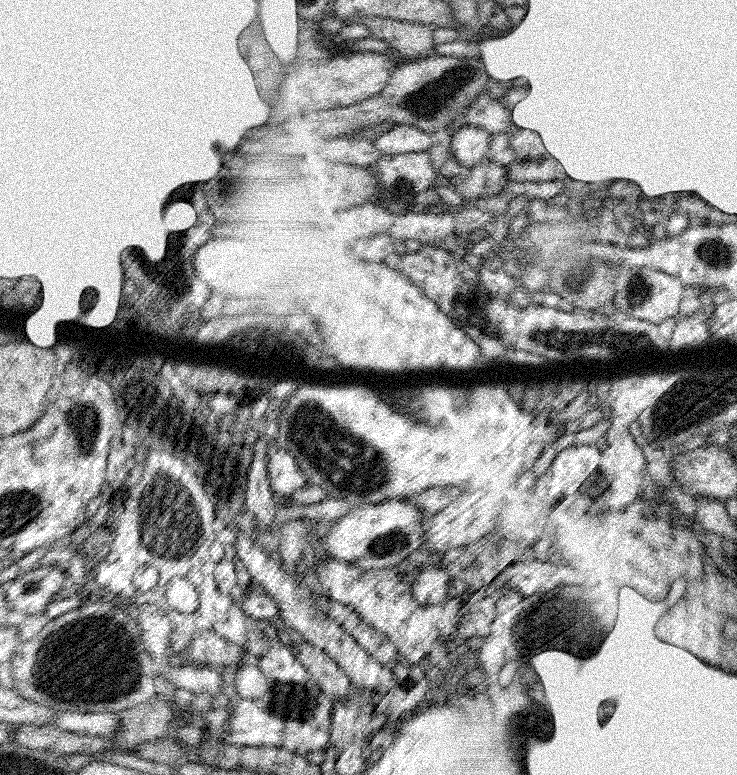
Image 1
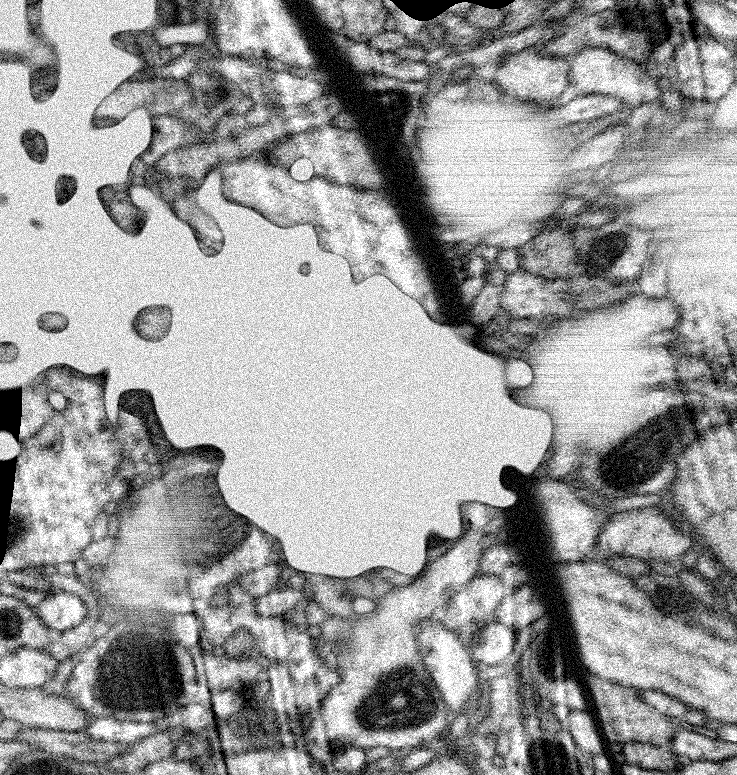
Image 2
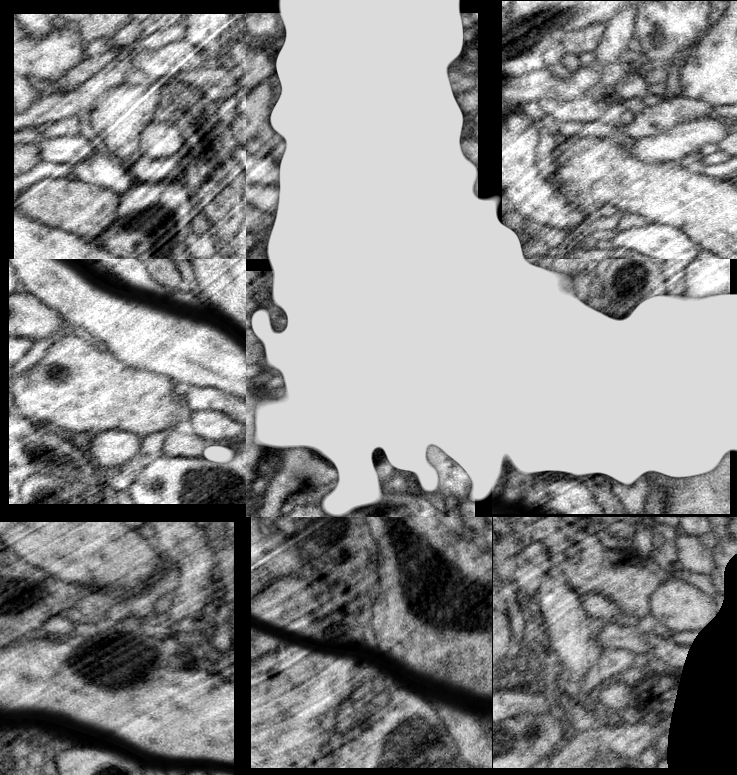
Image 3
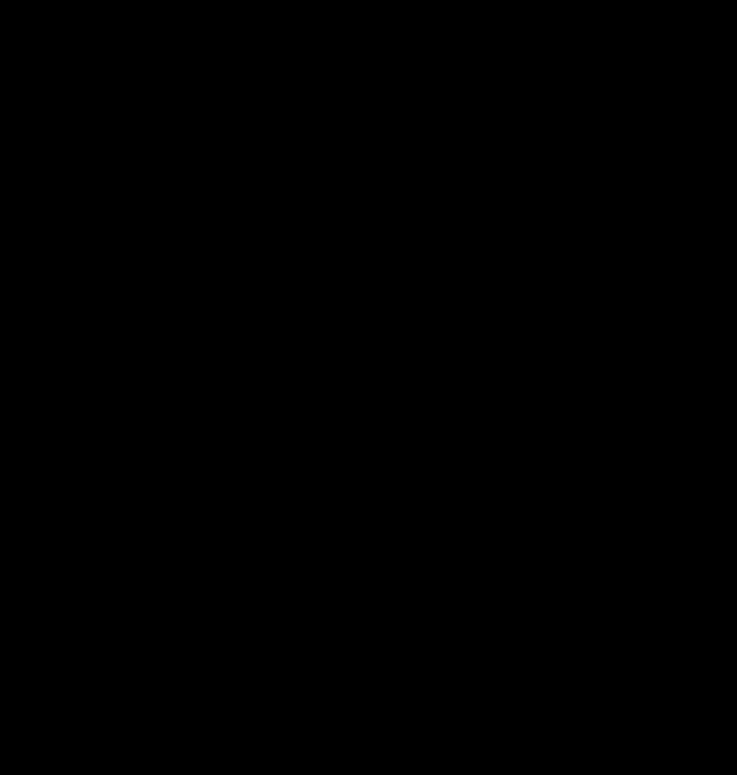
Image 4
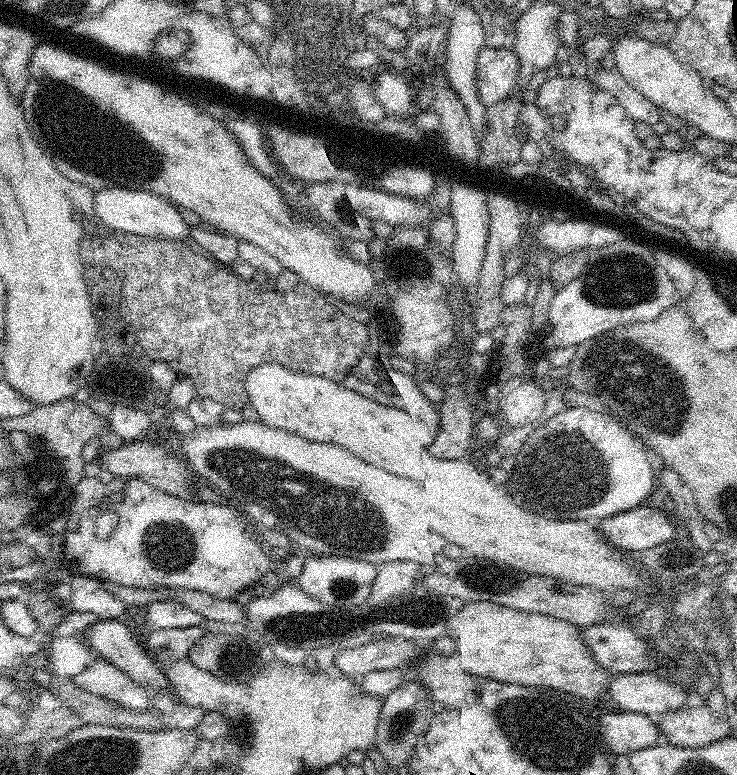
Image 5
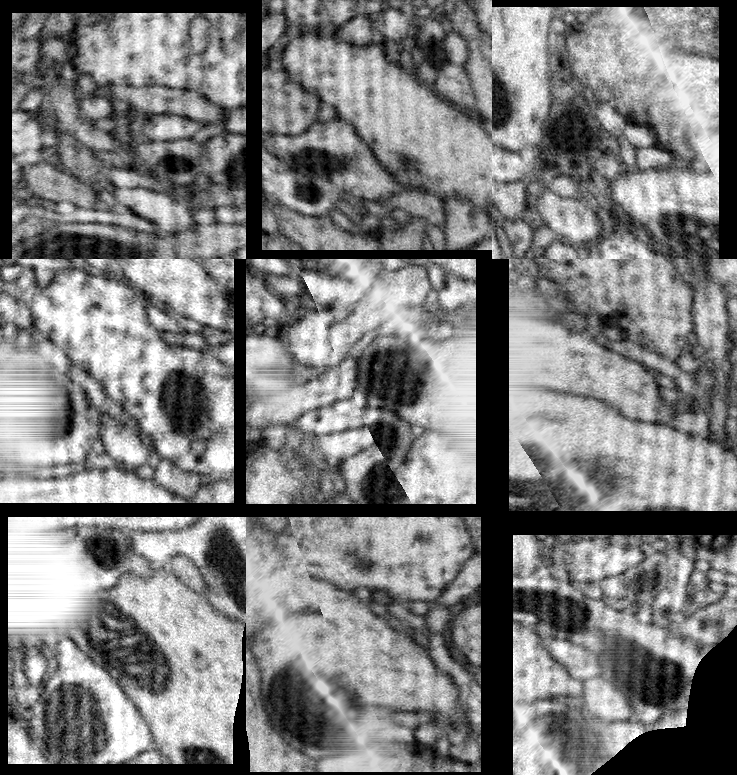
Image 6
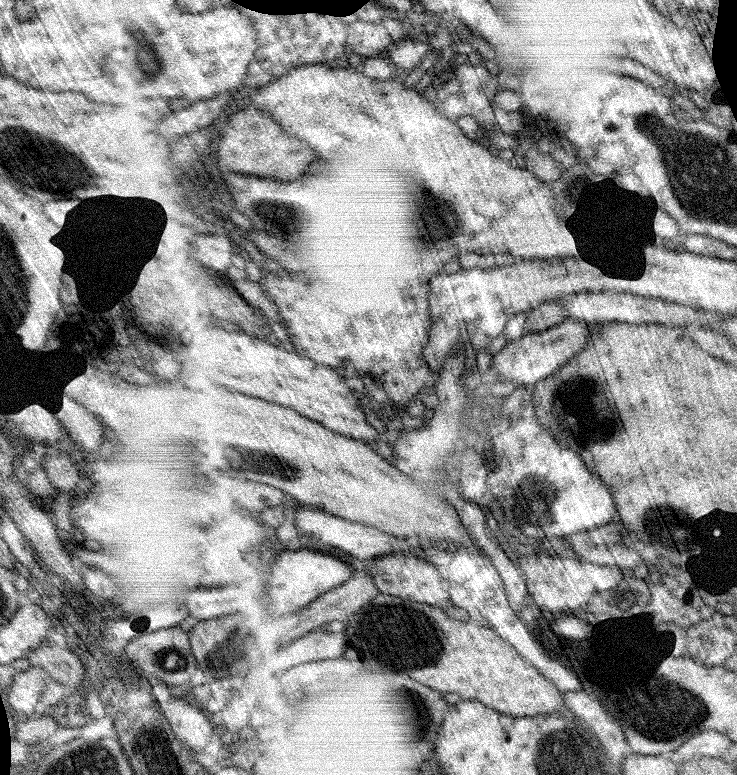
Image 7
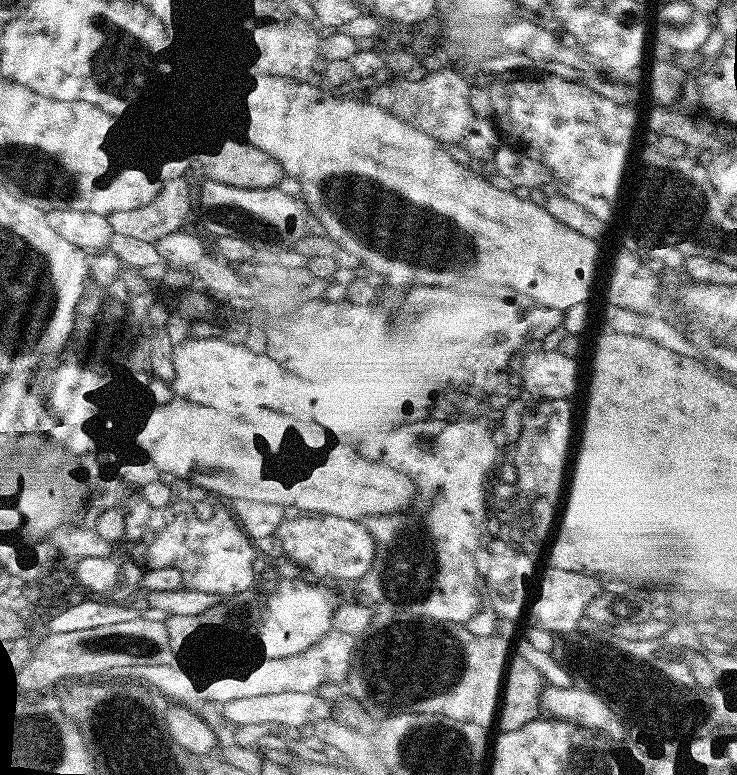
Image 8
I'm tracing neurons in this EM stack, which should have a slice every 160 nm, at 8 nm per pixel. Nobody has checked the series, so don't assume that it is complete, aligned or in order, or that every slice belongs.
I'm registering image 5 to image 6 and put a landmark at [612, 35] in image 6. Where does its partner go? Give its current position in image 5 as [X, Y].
[164, 271]

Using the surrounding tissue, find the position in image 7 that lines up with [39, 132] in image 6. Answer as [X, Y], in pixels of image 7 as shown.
[68, 622]

